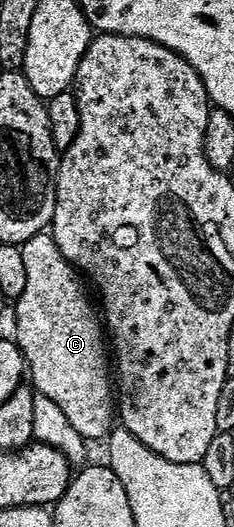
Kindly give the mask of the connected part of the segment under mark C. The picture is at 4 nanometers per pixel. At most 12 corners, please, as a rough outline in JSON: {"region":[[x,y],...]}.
{"region":[[53,234],[21,244],[16,342],[82,439],[116,427],[108,339]]}

